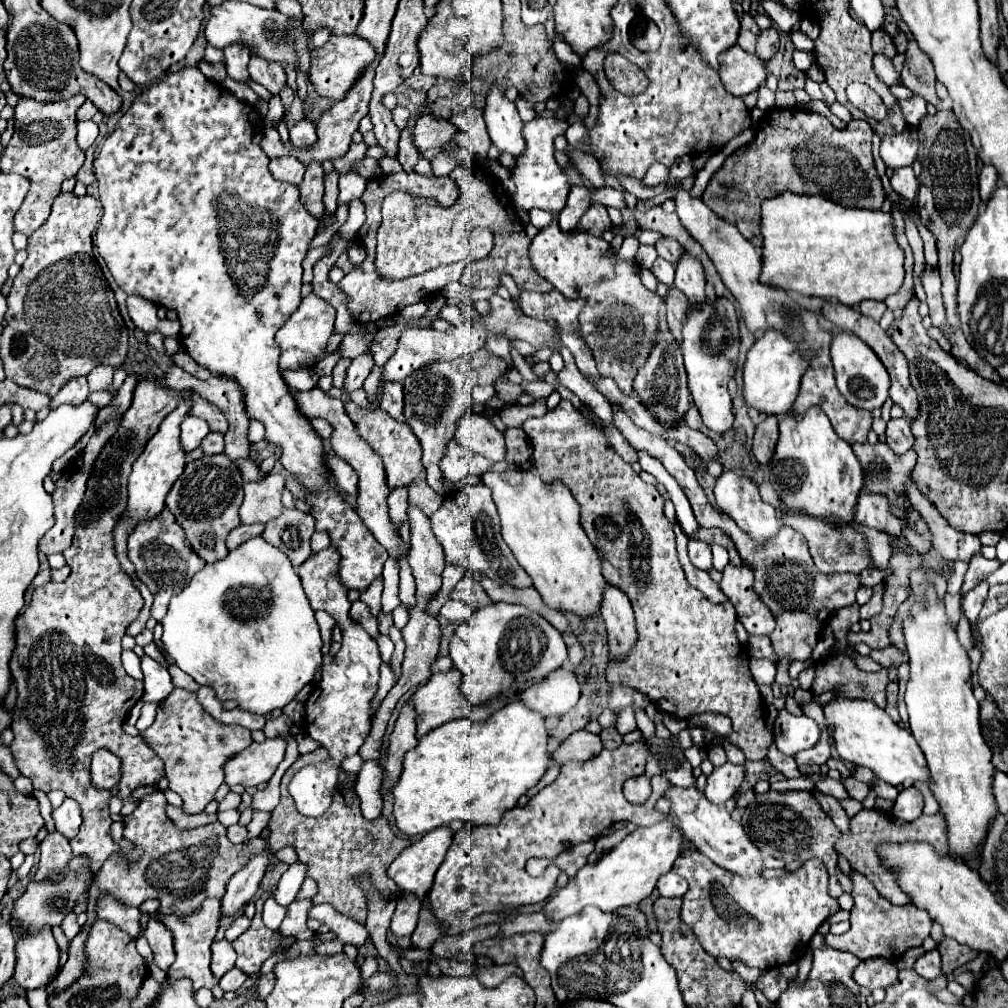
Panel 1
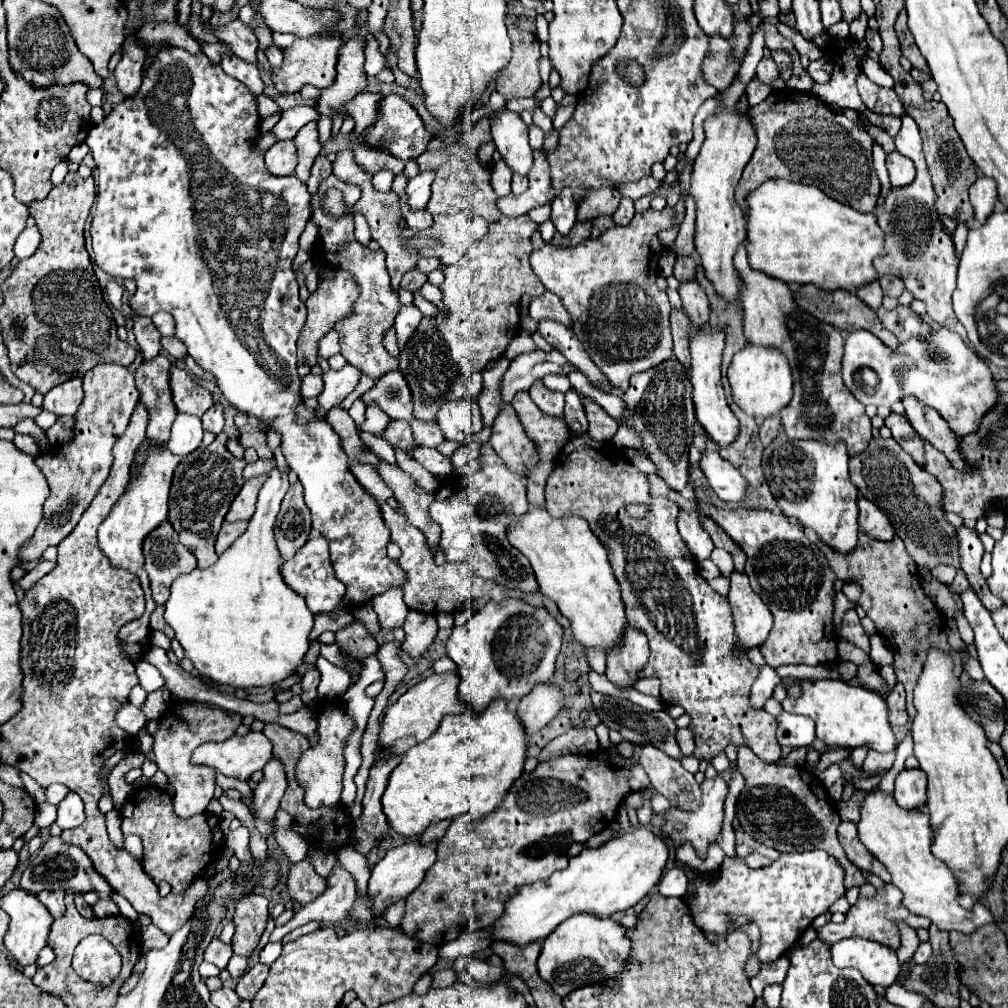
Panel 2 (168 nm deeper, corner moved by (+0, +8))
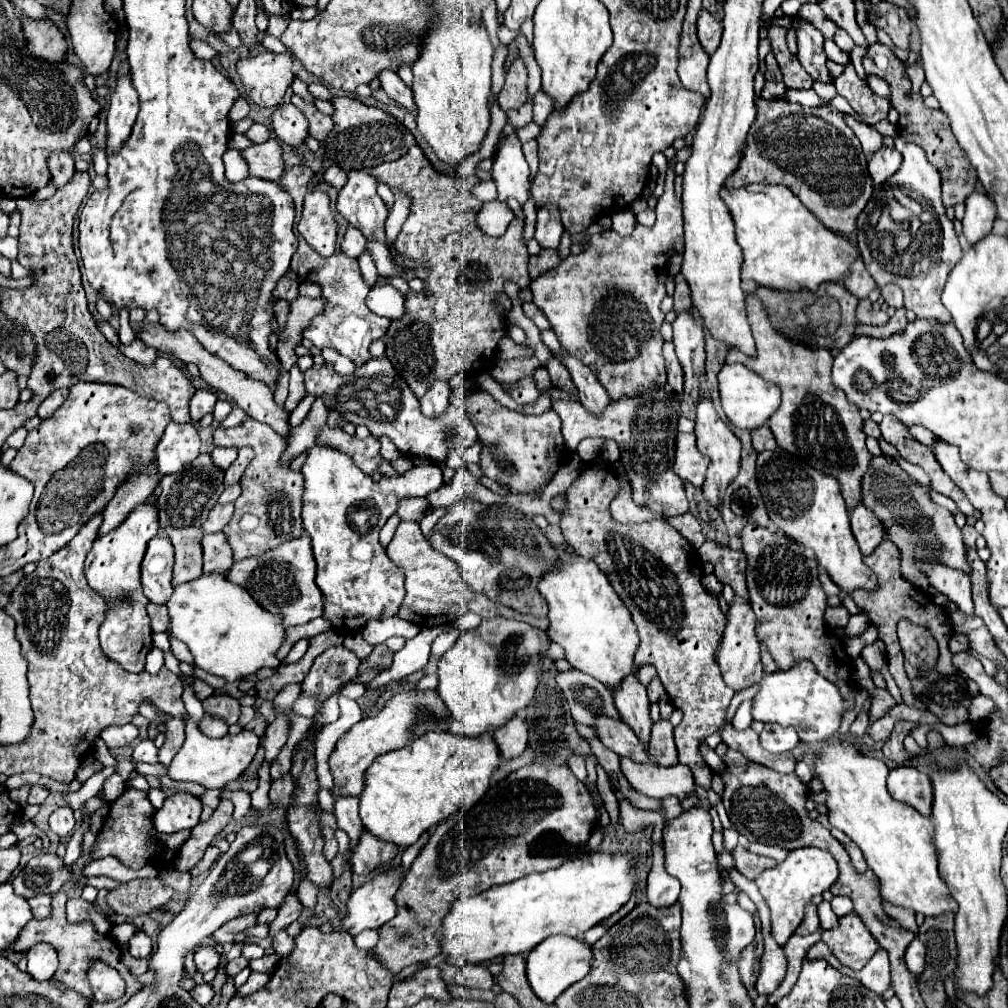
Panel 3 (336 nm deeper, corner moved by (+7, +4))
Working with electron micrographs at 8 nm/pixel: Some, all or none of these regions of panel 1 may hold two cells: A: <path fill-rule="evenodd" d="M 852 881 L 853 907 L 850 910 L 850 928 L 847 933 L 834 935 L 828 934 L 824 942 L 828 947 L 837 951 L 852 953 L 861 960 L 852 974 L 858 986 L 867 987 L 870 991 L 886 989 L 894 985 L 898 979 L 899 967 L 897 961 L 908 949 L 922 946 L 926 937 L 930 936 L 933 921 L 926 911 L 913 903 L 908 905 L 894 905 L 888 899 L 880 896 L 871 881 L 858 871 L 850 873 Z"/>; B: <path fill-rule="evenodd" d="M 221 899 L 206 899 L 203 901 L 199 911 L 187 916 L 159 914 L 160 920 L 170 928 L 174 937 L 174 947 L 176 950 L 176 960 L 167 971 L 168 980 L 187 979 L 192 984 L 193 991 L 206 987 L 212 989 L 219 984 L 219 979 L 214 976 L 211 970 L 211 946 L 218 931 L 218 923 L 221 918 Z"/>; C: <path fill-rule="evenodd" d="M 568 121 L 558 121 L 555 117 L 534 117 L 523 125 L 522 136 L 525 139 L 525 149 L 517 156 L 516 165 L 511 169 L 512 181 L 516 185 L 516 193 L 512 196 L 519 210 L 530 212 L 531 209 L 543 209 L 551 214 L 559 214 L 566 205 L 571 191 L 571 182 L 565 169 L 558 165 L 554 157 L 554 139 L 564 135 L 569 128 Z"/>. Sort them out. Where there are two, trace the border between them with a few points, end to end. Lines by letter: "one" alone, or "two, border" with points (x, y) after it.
A: two, border (861, 961), (865, 958), (880, 956), (895, 963)
B: one
C: one

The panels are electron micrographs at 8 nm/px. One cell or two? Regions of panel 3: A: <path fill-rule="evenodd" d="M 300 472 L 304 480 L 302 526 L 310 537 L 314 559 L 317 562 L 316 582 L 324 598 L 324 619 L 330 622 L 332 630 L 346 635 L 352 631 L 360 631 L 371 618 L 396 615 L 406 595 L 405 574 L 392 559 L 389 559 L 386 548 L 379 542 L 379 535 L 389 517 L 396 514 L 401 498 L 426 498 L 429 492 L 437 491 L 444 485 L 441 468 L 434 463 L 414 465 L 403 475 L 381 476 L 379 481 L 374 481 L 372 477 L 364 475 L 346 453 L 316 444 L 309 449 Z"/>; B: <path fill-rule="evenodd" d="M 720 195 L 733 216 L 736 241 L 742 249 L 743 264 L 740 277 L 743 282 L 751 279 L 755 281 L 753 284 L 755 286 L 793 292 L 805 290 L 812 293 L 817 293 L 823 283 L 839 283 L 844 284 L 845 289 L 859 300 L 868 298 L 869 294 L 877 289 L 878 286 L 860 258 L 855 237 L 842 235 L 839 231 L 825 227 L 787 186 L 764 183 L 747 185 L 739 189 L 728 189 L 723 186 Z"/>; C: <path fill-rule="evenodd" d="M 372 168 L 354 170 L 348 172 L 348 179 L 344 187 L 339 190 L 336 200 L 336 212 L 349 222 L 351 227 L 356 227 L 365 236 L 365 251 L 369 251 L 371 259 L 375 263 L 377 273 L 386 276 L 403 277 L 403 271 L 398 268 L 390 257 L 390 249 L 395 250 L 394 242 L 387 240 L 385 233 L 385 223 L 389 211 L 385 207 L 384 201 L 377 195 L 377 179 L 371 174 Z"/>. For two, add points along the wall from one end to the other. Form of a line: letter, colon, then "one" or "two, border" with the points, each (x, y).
A: one
B: two, border (860, 258), (850, 267), (850, 271), (844, 277), (844, 283)
C: two, border (366, 241), (377, 240), (382, 242), (389, 250)

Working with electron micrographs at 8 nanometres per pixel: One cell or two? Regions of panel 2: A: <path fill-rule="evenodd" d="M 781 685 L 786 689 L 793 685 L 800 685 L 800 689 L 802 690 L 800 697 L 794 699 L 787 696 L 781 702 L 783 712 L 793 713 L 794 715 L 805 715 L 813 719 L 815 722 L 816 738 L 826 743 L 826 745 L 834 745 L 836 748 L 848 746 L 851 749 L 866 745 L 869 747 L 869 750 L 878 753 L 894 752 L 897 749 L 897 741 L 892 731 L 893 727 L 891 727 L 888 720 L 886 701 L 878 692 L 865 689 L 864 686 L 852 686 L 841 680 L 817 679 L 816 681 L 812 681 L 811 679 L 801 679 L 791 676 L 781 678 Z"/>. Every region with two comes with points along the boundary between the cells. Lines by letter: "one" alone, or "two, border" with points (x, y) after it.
A: one

